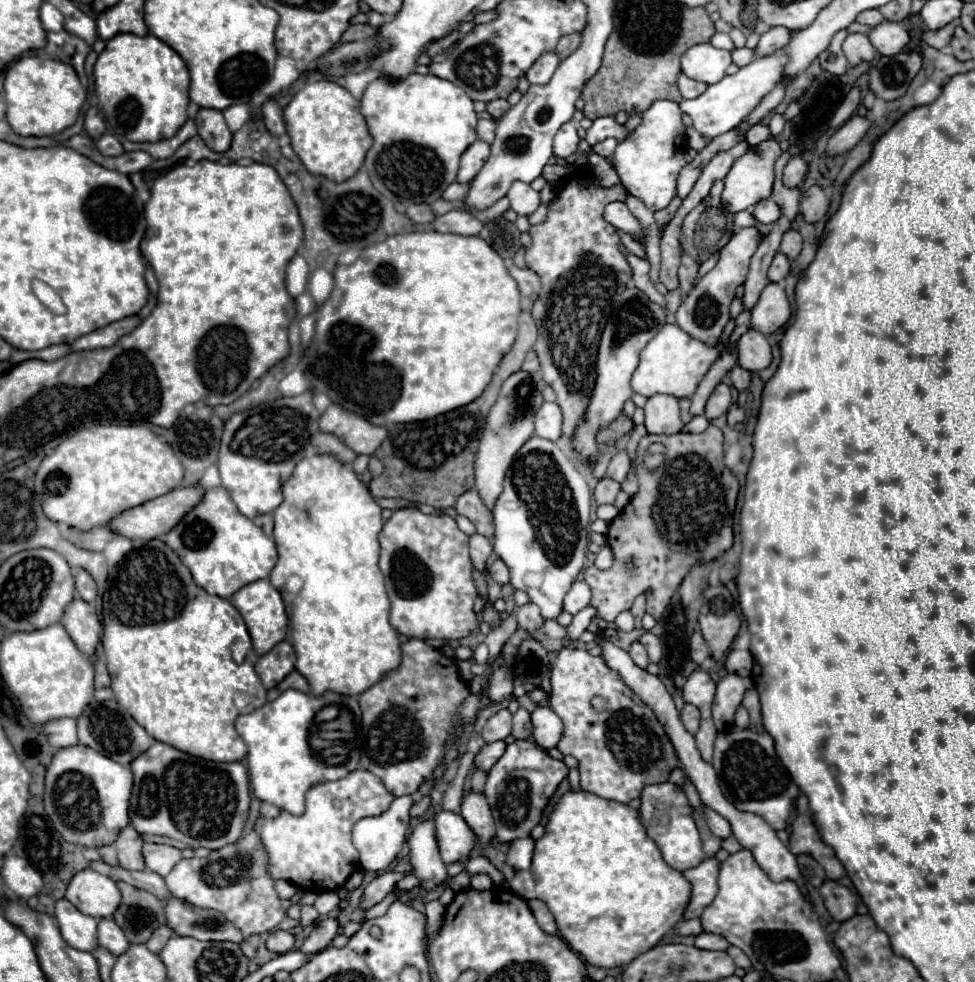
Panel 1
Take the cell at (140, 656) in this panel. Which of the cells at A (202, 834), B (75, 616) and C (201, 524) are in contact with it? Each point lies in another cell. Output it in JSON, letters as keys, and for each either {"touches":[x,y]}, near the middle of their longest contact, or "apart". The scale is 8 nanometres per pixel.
{"A":{"touches":[195,755]},"B":{"touches":[101,626]},"C":{"touches":[189,571]}}

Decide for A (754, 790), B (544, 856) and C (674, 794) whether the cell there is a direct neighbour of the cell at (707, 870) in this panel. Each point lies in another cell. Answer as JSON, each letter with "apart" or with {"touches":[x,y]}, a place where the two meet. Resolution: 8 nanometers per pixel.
{"A":"apart","B":{"touches":[690,894]},"C":{"touches":[694,867]}}

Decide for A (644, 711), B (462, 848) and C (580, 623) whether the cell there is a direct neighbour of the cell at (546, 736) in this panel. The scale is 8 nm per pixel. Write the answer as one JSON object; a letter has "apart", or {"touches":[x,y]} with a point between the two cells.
{"A":{"touches":[561,722]},"B":"apart","C":"apart"}

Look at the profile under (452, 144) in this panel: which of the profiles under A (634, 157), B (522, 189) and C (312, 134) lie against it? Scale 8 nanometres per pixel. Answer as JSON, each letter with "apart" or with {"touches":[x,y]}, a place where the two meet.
{"A":"apart","B":"apart","C":{"touches":[364,118]}}

